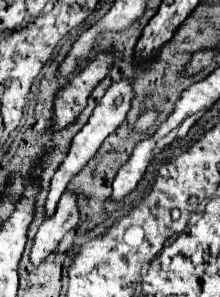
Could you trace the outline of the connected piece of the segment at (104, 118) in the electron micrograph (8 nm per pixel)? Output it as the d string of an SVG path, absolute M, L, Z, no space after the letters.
M128 80L116 82L116 84L112 84L112 86L106 90L106 94L102 96L100 104L94 108L94 112L92 112L90 120L86 122L86 126L74 136L74 140L72 140L72 144L70 144L70 150L68 150L64 162L60 164L60 168L56 170L56 174L54 174L52 182L50 182L50 190L48 190L48 196L46 196L46 202L44 202L44 218L50 218L50 216L56 212L56 204L58 204L60 196L66 192L66 186L70 184L70 180L94 158L94 154L96 154L98 148L102 146L104 138L106 138L108 134L112 134L112 132L124 122L126 112L128 112L128 108L130 108L130 100L132 100L132 88L130 88L130 82L128 82Z

